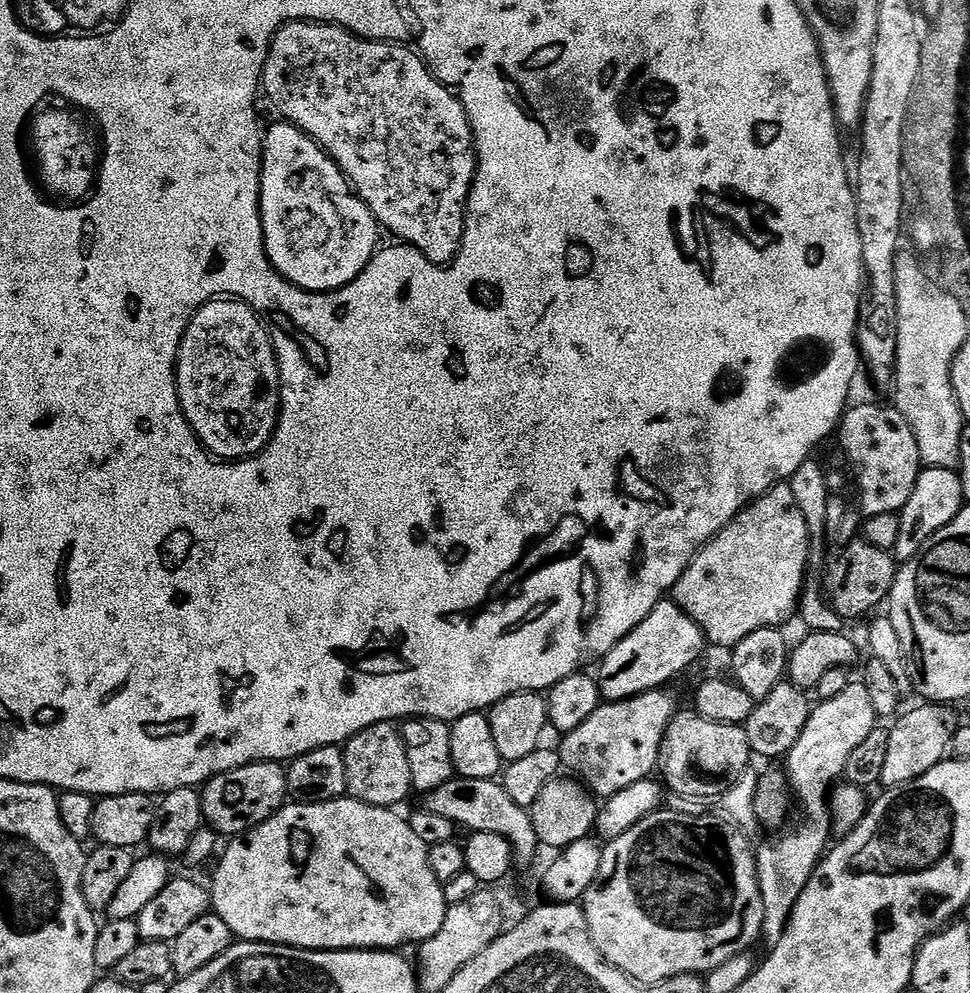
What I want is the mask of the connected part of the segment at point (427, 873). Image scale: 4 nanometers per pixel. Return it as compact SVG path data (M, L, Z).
M345 798L342 800L331 800L330 802L322 802L321 804L302 804L299 802L285 803L284 807L280 809L269 818L266 822L262 822L254 830L245 832L244 835L235 837L231 841L232 844L223 849L222 855L219 857L218 863L215 865L216 873L212 876L212 884L210 883L210 891L212 894L211 911L215 915L222 918L222 922L226 922L226 926L230 926L233 937L239 938L244 942L251 942L253 944L284 944L288 948L306 948L309 952L347 952L349 950L400 950L403 949L403 944L413 944L419 946L425 940L434 938L434 934L438 934L438 930L442 930L444 919L448 913L449 904L444 897L444 885L438 882L438 878L434 878L434 870L430 870L430 862L428 861L428 845L422 842L422 838L418 838L418 834L414 834L411 823L407 819L404 820L399 816L399 811L391 808L379 808L378 806L370 806L364 804L361 800L353 800Z

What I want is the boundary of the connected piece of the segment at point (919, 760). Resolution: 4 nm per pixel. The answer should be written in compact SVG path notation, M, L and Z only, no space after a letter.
M936 706L924 707L928 708L916 708L908 713L905 711L895 721L897 724L891 725L886 746L886 762L882 766L881 785L911 784L919 776L926 774L926 770L934 770L934 766L938 766L949 755L954 728L953 725L948 725L948 716L944 713L947 711Z

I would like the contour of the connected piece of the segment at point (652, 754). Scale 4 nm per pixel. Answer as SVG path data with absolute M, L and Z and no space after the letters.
M665 691L644 692L629 700L603 703L558 746L561 765L573 772L592 792L607 799L634 782L647 779L659 765L662 738L676 706Z

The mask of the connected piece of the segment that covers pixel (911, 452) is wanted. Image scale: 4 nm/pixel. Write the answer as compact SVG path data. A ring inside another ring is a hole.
M860 404L841 416L836 438L850 460L860 488L860 506L865 517L878 513L899 513L914 492L923 460L917 438L906 418L894 406Z

